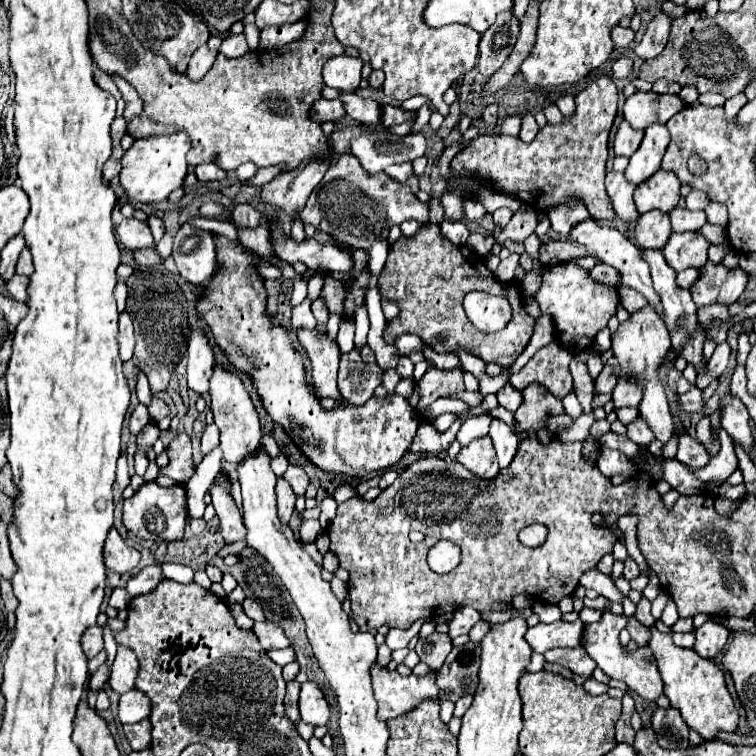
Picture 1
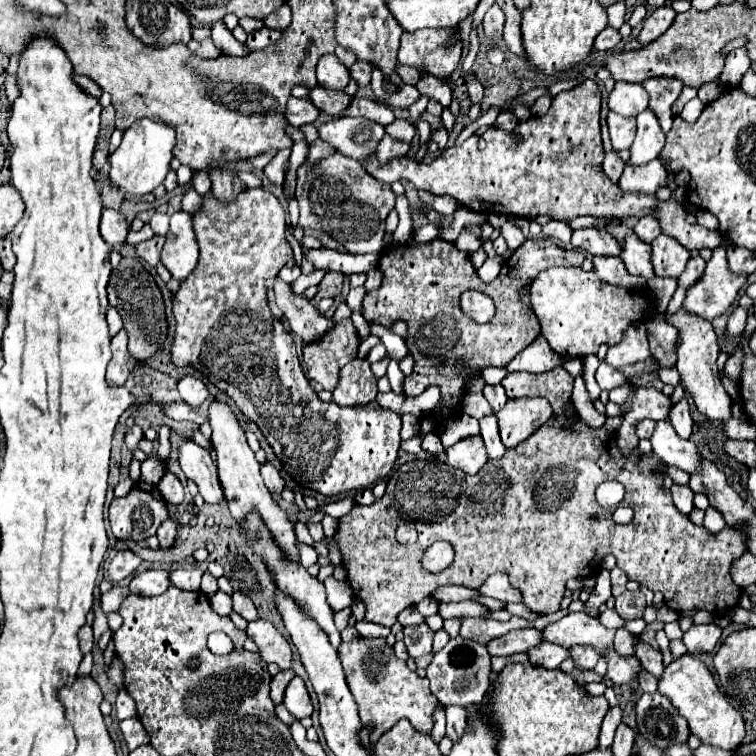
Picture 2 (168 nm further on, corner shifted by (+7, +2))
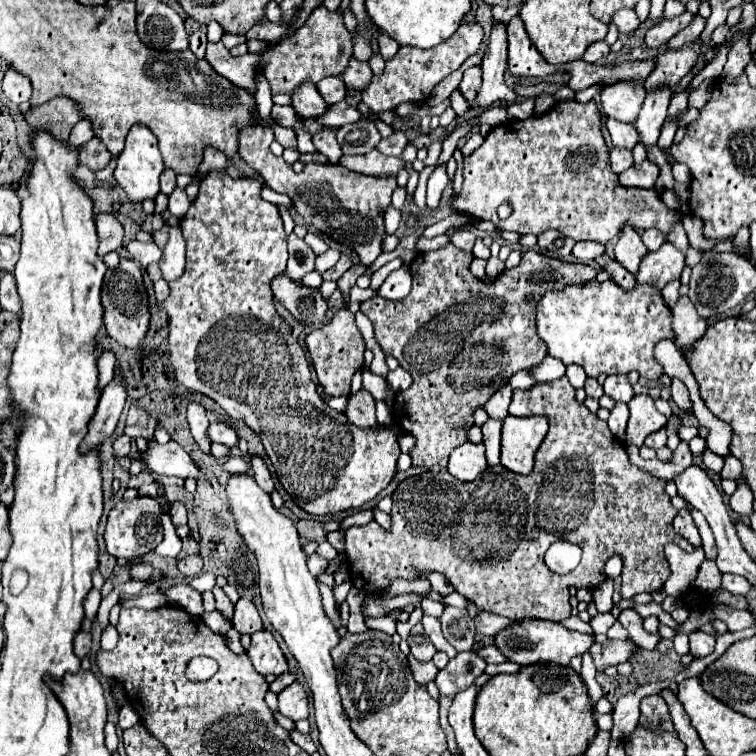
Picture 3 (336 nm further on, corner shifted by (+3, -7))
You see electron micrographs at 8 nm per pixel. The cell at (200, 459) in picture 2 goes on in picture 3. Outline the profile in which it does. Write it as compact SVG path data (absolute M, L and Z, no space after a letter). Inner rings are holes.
M173 440L167 444L149 442L147 452L137 452L137 460L145 462L149 470L163 476L179 476L179 478L197 478L199 468L193 464L191 456Z

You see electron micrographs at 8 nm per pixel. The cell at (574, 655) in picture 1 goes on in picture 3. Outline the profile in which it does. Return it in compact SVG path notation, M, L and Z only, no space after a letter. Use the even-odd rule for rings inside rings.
M607 640L605 644L593 644L589 648L599 672L603 672L607 666L627 662L635 650L637 646L631 640Z

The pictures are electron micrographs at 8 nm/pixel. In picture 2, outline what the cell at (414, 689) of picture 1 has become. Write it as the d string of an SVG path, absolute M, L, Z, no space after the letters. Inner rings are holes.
M361 639L341 643L339 651L349 689L355 697L355 703L359 705L359 717L363 723L375 725L373 743L401 717L413 721L413 727L417 727L419 731L431 731L433 727L431 713L437 705L437 697L429 689L429 679L419 677L415 671L409 671L409 667L403 661L397 661L393 651L377 651L377 645L387 643L385 639Z

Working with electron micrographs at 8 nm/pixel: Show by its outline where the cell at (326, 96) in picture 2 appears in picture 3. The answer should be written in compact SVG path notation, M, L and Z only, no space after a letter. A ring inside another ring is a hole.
M303 82L301 86L297 86L291 94L291 106L295 108L295 112L301 118L315 118L321 112L325 112L327 104L321 98L321 94L317 92L313 82Z

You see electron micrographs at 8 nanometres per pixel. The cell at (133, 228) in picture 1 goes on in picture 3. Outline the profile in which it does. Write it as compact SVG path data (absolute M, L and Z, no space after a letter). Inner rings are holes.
M97 214L95 216L95 228L99 236L99 248L97 254L105 256L107 252L117 250L123 244L123 226L113 214Z

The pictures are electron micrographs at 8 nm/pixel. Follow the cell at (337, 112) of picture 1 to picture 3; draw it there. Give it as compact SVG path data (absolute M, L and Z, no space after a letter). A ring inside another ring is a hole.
M273 106L271 118L275 124L285 126L285 128L293 128L293 124L297 122L297 114L293 112L291 106Z

